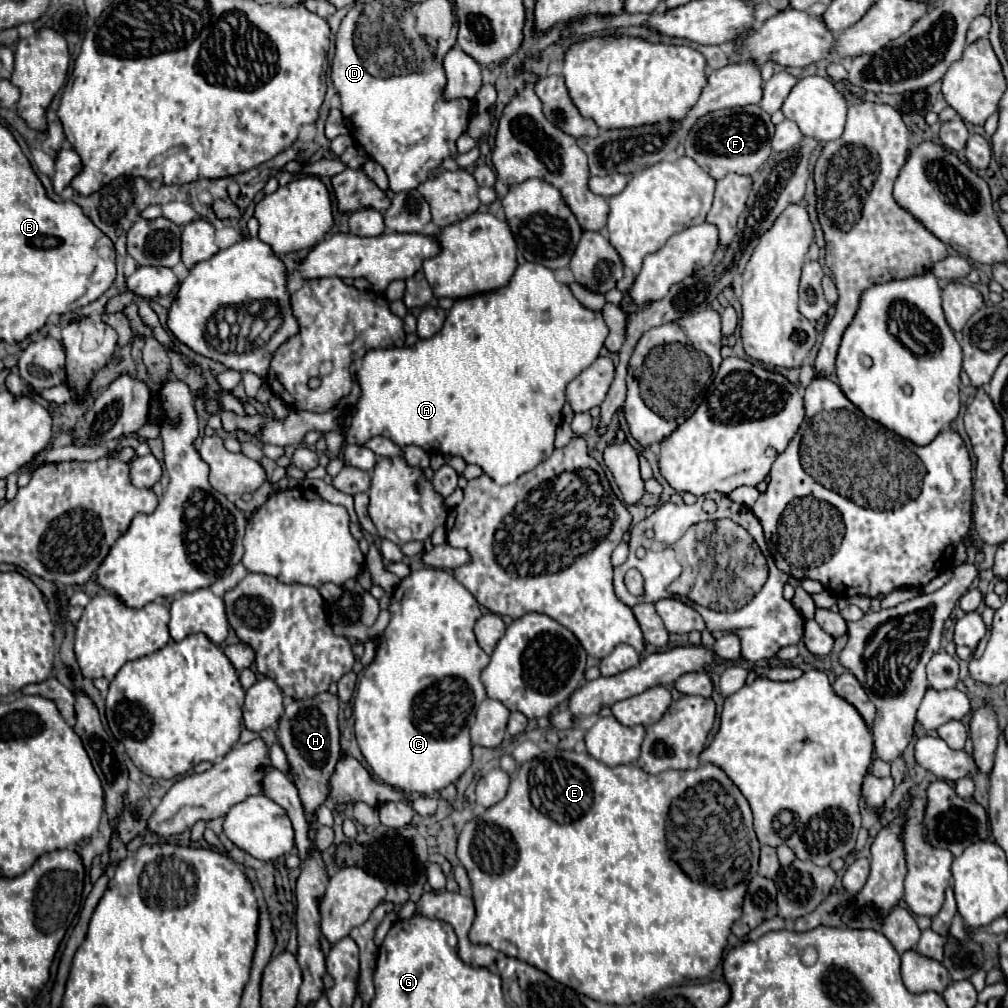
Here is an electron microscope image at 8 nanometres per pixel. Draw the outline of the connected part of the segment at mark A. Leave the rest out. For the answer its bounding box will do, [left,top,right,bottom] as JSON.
[344,262,608,484]

